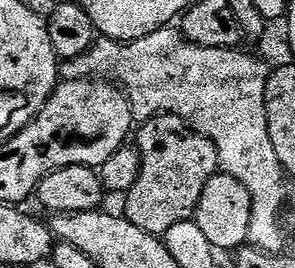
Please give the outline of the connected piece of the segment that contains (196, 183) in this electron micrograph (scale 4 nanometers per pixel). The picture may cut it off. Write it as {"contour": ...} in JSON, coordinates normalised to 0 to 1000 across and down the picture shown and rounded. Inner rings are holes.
{"contour":[[[536,422],[485,459],[488,470],[458,504],[454,530],[475,563],[475,638],[468,672],[434,705],[417,743],[417,810],[441,821],[481,866],[508,866],[532,881],[553,881],[566,858],[620,825],[647,817],[671,776],[671,746],[685,746],[685,701],[746,634],[746,601],[732,541],[708,515],[685,507],[668,485],[647,485],[631,459],[586,425]]]}

